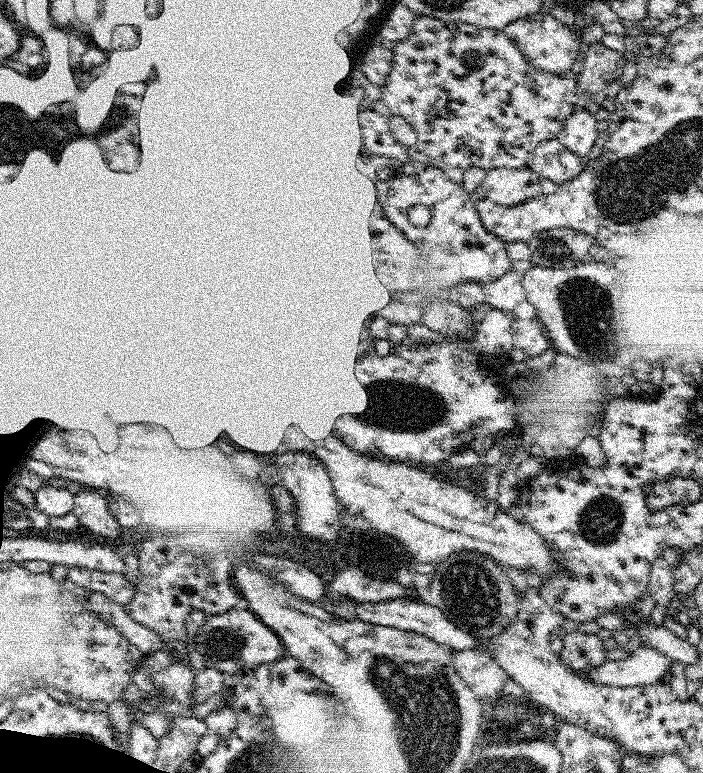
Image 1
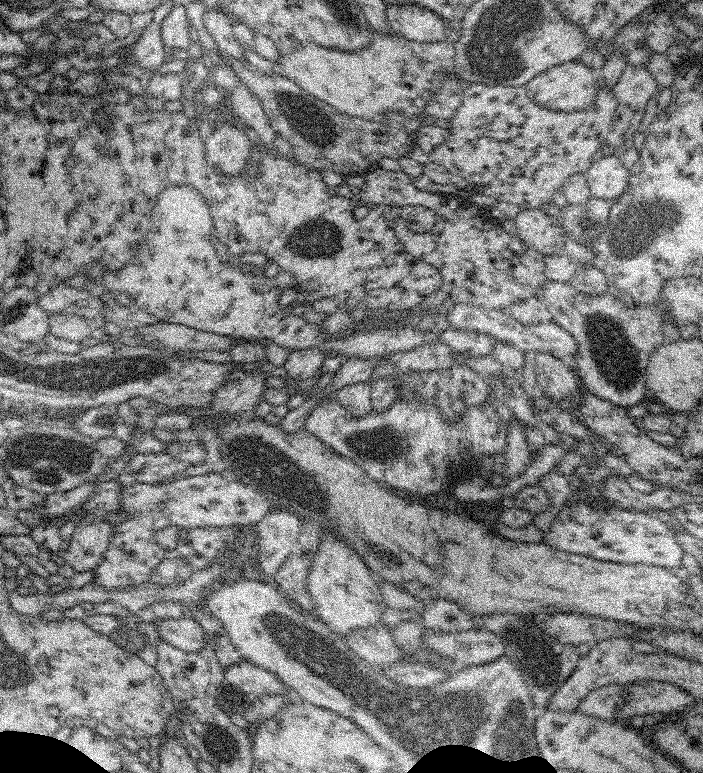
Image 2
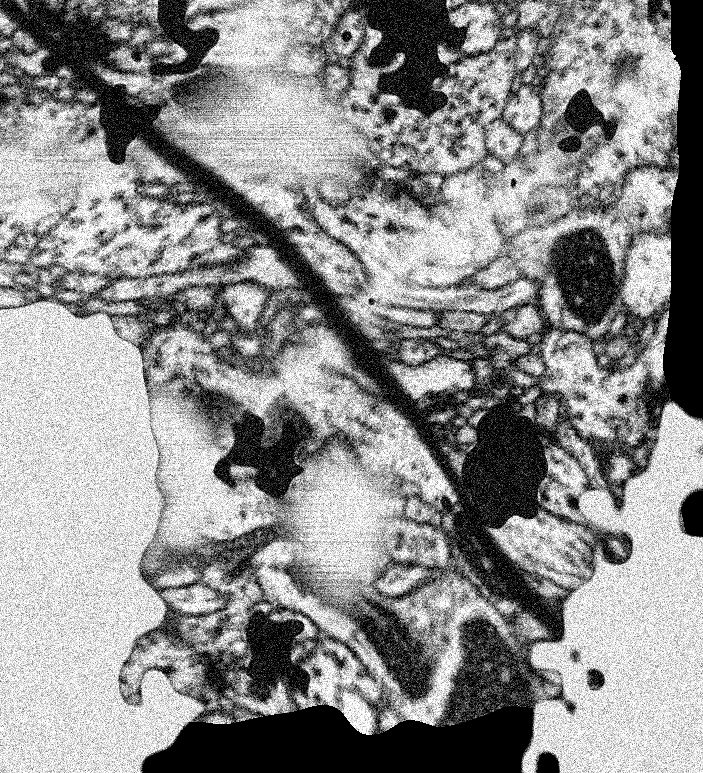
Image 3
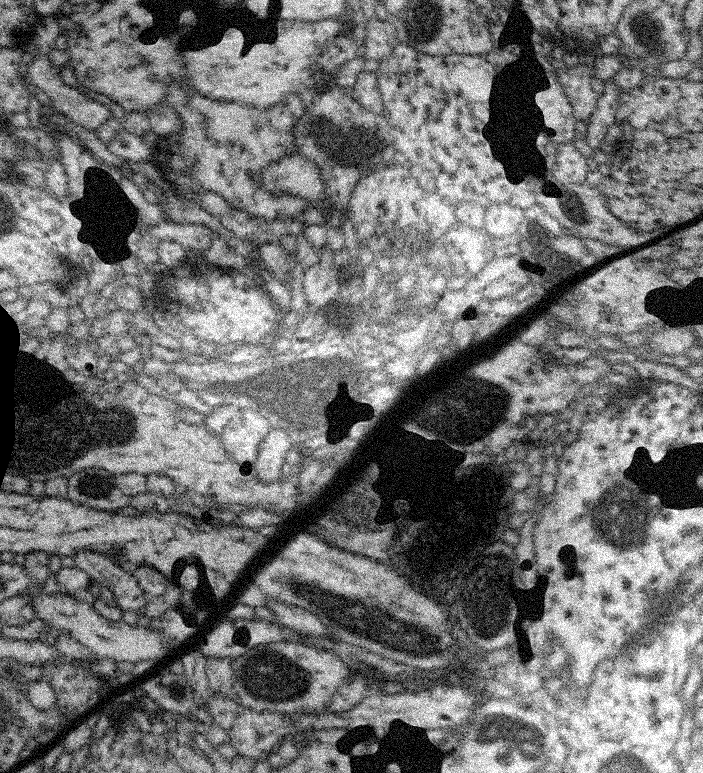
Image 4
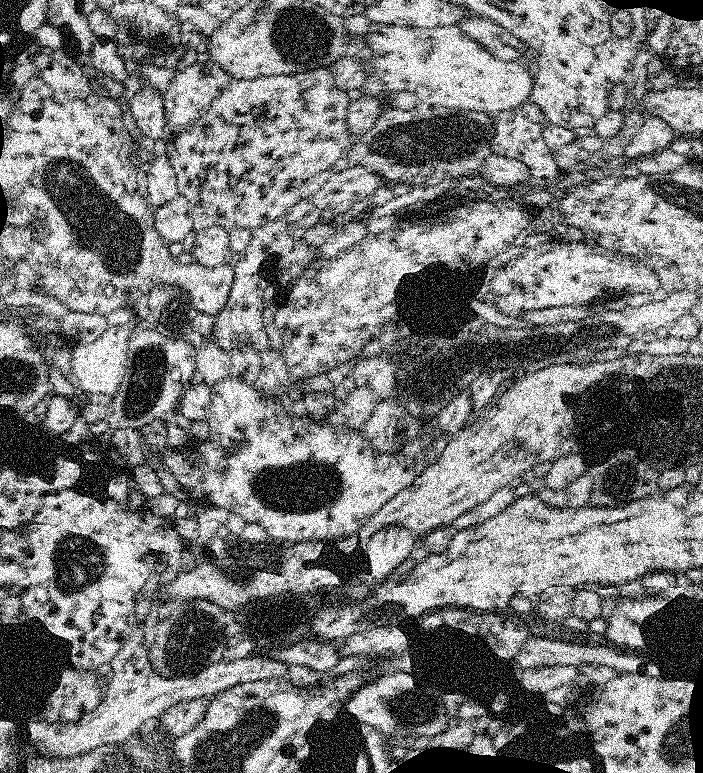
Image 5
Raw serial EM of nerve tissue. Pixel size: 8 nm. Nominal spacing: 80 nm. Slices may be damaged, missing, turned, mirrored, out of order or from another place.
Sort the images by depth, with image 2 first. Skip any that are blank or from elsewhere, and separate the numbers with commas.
2, 3, 1, 5, 4

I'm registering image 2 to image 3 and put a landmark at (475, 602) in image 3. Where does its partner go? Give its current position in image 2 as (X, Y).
(513, 685)

